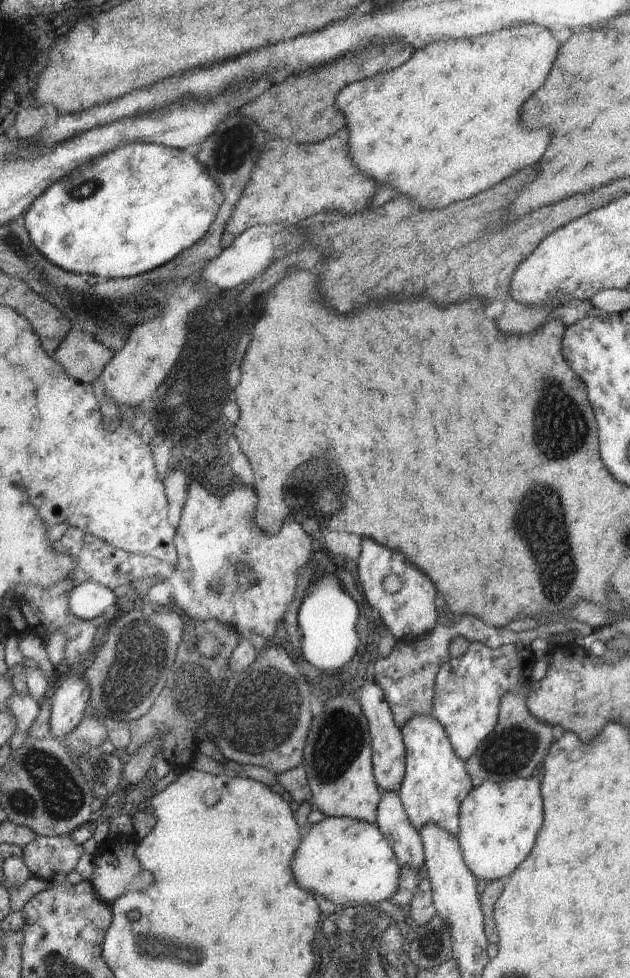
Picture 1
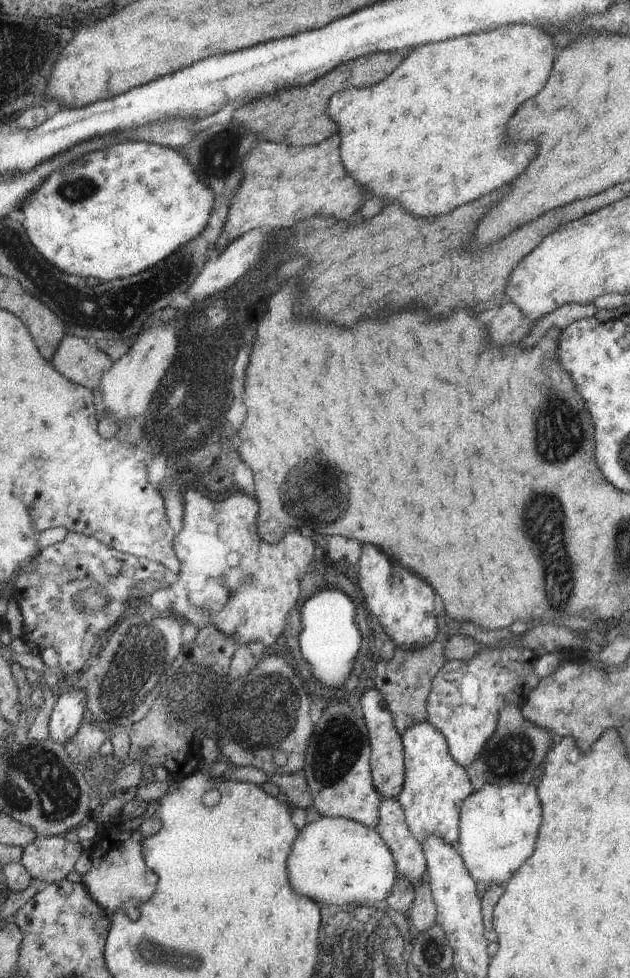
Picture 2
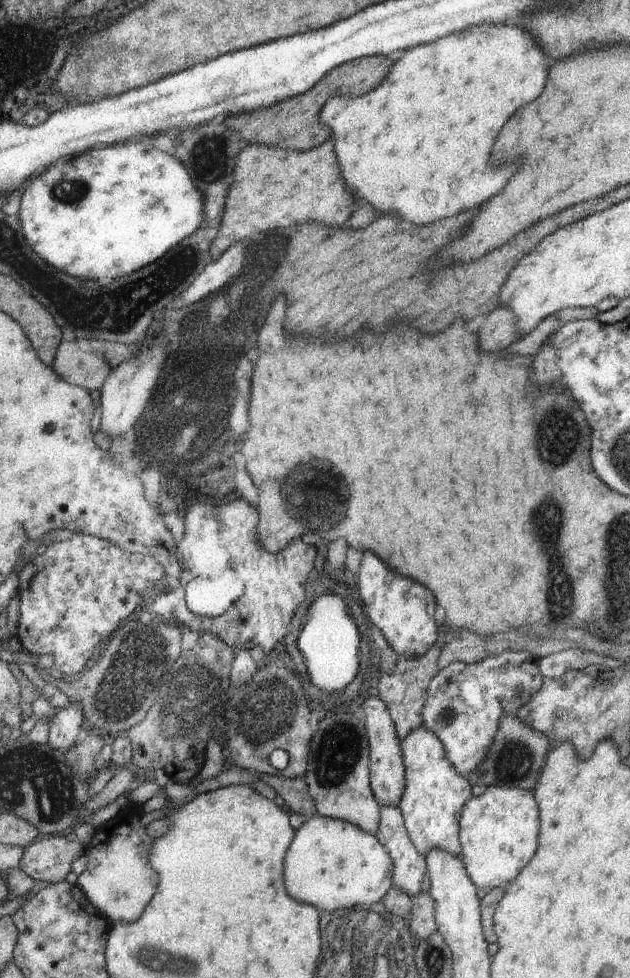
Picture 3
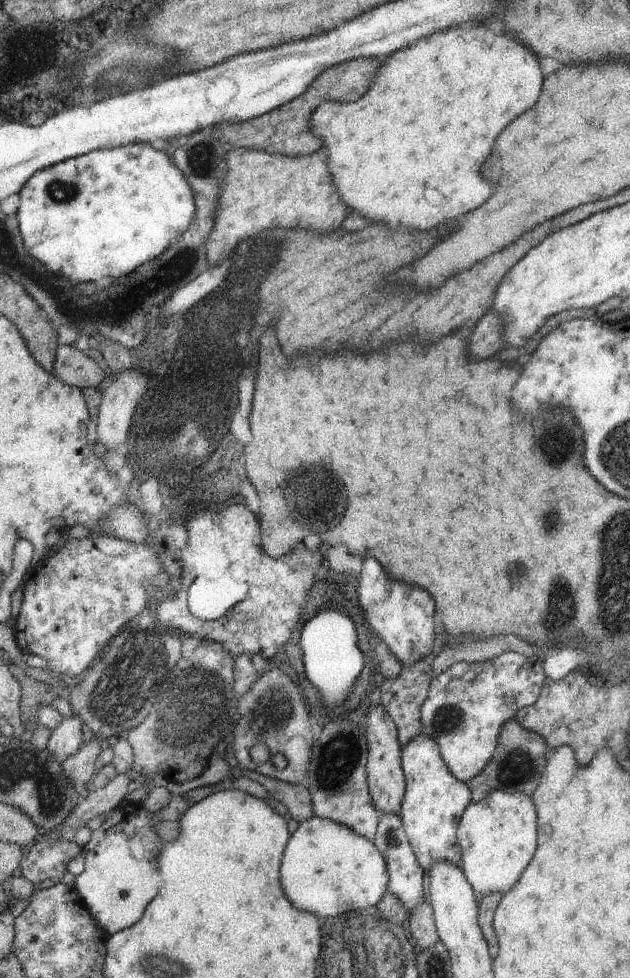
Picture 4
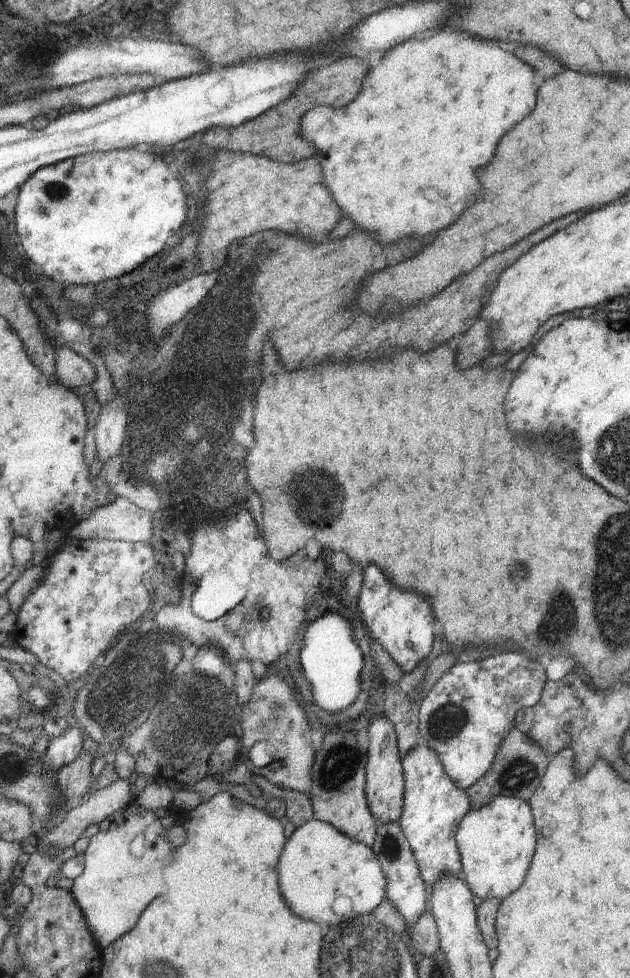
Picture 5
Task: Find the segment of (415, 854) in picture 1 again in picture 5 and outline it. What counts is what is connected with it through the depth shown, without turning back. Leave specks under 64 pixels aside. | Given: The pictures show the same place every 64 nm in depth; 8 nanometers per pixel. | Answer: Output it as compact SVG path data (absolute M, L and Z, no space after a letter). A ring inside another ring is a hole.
M380 822L371 848L387 878L385 897L395 907L395 910L398 910L407 926L416 923L416 919L427 910L425 883L399 822Z

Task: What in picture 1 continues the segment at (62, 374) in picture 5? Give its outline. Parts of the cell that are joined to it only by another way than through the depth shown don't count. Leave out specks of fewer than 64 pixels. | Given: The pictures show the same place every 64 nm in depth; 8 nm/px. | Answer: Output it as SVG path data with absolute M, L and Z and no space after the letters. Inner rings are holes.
M70 330L53 357L76 382L93 384L112 360L113 352L92 335Z

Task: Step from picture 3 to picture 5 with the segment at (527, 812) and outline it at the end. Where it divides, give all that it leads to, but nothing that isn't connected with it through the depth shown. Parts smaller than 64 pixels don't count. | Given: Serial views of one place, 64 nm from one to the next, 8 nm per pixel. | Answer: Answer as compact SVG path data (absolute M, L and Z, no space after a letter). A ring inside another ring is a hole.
M499 795L480 809L470 808L455 837L463 880L475 896L485 899L508 897L525 880L535 854L537 833L528 801Z

